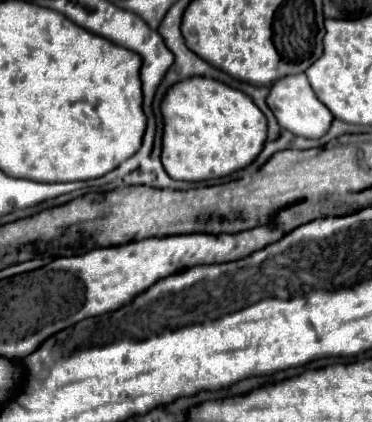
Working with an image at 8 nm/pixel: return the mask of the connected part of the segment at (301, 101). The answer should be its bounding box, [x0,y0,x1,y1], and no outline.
[268,76,334,138]

